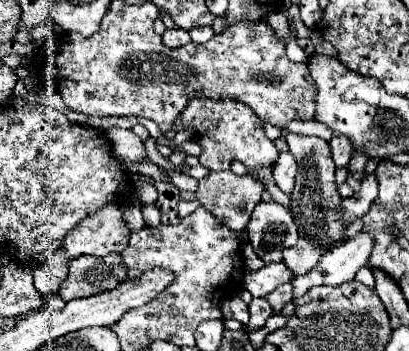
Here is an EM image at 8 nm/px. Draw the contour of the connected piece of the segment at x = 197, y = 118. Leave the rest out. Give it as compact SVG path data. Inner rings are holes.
M207 96L191 98L173 124L173 130L177 132L185 128L195 130L195 140L203 148L199 162L211 172L229 170L229 164L233 160L243 162L249 170L259 170L265 166L273 166L279 154L275 144L265 136L263 122L259 120L259 116L239 100L213 100Z

